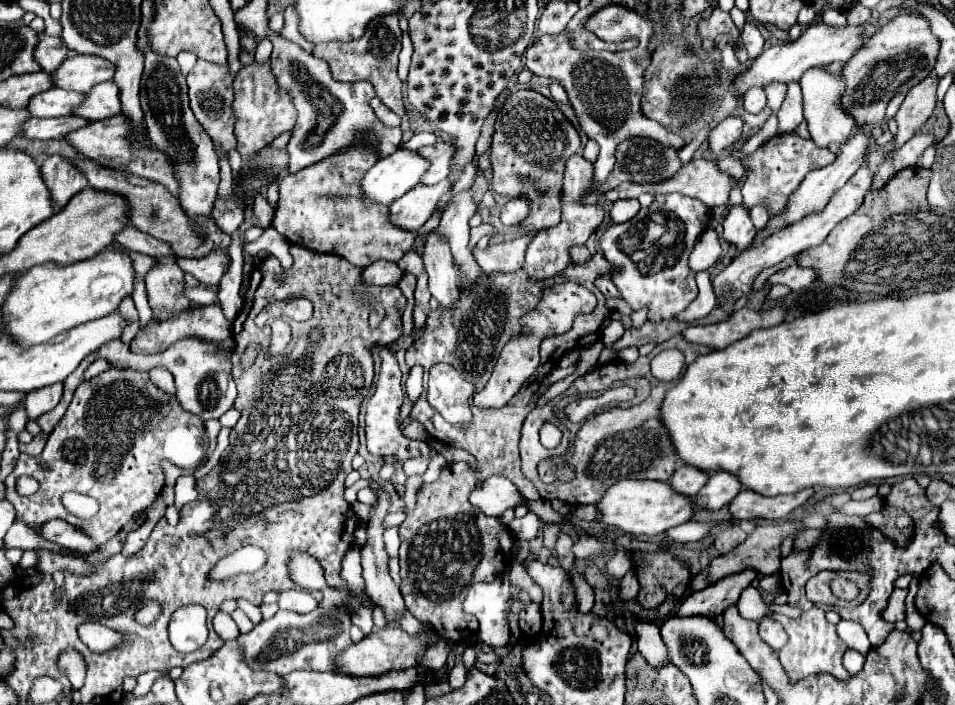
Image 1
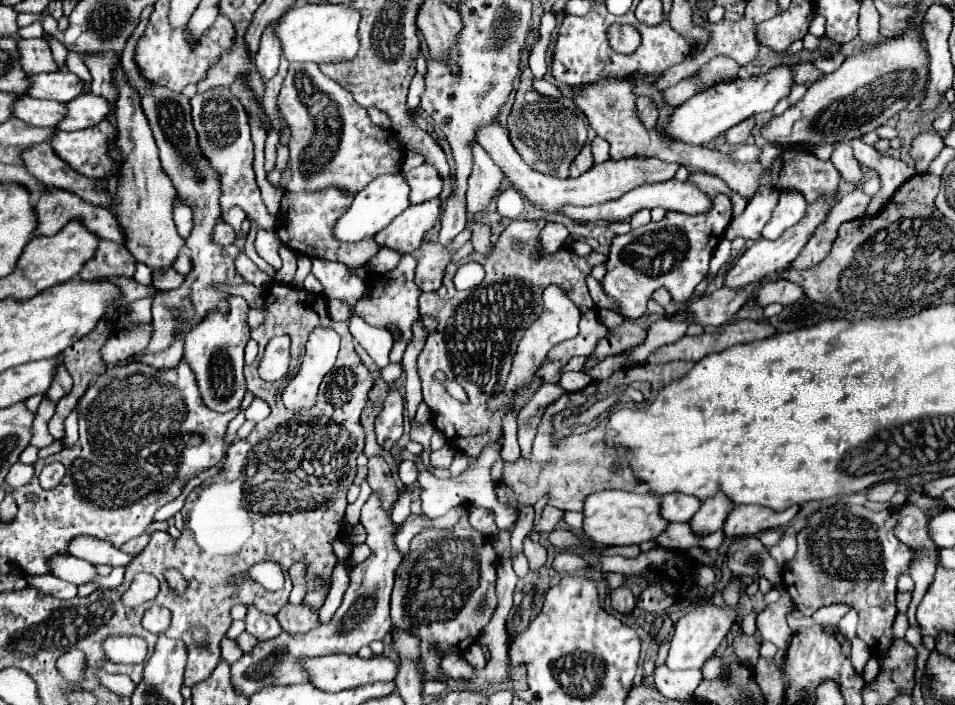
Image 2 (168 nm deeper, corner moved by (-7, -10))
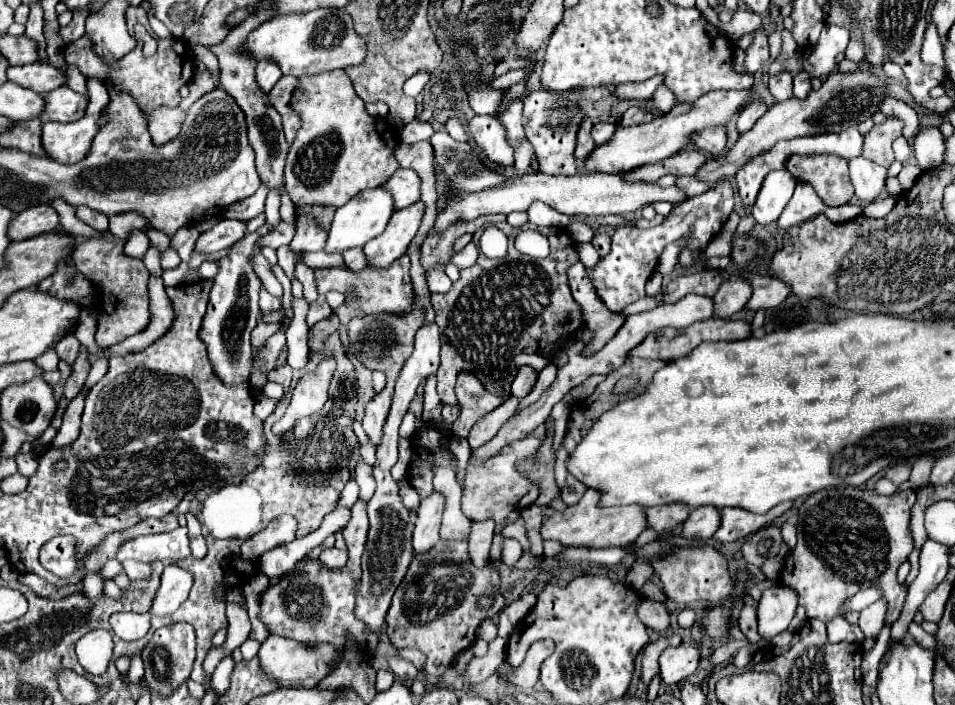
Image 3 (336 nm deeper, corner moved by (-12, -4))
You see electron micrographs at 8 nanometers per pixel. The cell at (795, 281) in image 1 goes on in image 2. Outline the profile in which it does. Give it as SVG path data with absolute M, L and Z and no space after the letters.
M776 279L776 281L766 281L760 285L758 293L756 293L756 303L760 307L766 307L770 303L780 303L780 305L792 305L796 303L800 297L804 297L802 287L788 283L784 279Z

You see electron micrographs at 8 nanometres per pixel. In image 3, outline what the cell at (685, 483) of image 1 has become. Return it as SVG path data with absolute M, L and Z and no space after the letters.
M683 503L659 505L659 507L647 509L645 513L647 513L647 519L655 531L667 531L667 529L675 529L679 523L687 521L689 507Z

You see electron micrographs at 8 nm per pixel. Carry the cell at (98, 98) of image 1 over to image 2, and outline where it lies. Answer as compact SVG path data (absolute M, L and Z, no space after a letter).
M78 95L78 99L72 99L66 105L68 113L62 123L58 123L60 131L78 131L96 125L110 113L110 103L104 97L98 95Z

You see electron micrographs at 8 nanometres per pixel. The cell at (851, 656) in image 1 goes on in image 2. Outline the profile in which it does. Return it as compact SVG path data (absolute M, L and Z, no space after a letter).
M854 637L852 639L852 665L858 671L862 671L864 665L866 665L866 661L870 659L870 655L872 655L872 649L866 643L862 643L862 639Z

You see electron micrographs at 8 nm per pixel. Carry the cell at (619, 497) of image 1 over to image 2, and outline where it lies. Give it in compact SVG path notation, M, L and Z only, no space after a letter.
M602 491L592 493L584 501L584 535L604 547L612 545L638 545L658 537L666 529L666 521L658 511L658 497L652 493L630 493L630 491Z

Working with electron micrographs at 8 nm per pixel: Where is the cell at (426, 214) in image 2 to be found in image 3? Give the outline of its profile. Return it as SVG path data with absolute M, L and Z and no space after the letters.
M417 201L405 209L395 211L387 229L363 247L363 251L369 259L369 265L387 267L397 257L405 255L411 239L415 237L419 225L421 225L423 213L425 213L423 201Z

